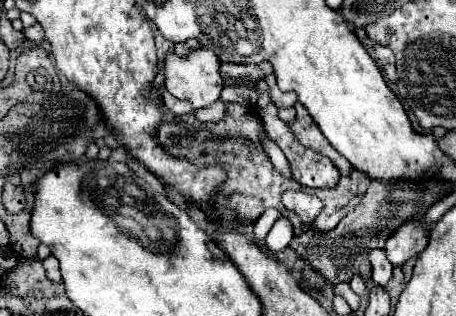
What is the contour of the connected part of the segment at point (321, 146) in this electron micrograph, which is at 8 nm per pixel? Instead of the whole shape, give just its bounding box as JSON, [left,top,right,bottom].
[289,102,353,176]

